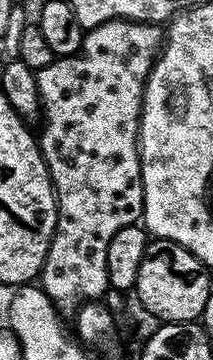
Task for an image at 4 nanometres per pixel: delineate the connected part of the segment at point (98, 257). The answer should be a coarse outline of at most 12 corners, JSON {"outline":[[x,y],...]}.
{"outline":[[106,21],[35,73],[59,218],[37,281],[109,289],[143,215],[143,88],[165,45]]}

